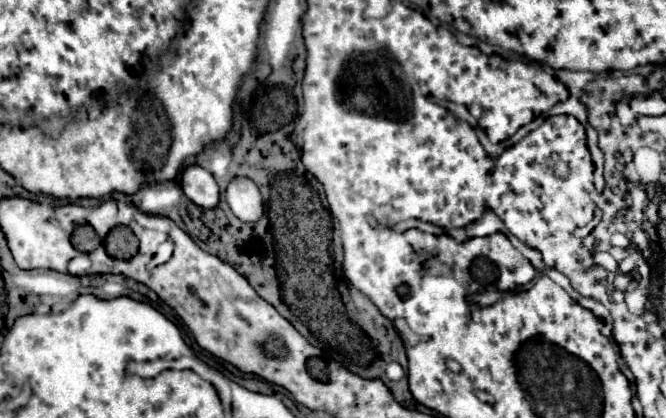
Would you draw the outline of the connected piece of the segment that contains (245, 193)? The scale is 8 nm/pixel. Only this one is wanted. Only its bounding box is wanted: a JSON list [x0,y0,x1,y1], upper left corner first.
[226,177,264,223]

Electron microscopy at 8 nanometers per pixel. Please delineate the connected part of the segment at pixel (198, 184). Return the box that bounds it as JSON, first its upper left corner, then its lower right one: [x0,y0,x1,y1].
[182,165,220,209]

